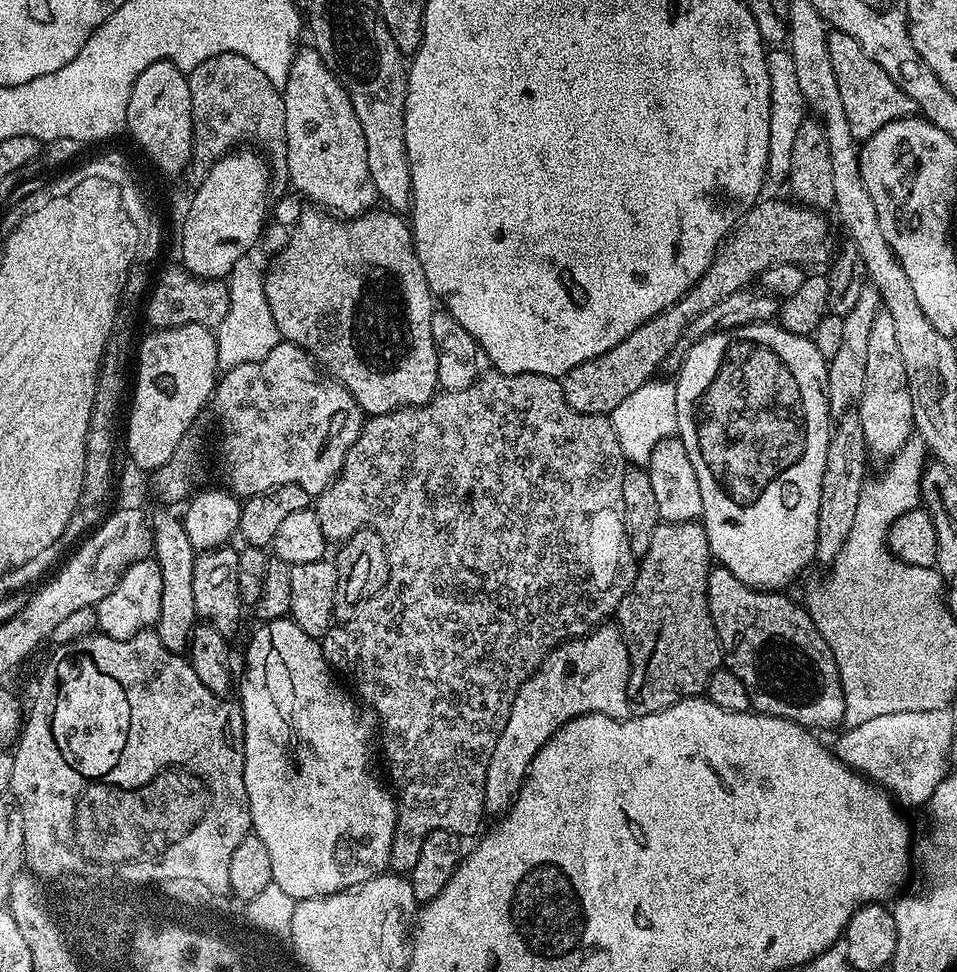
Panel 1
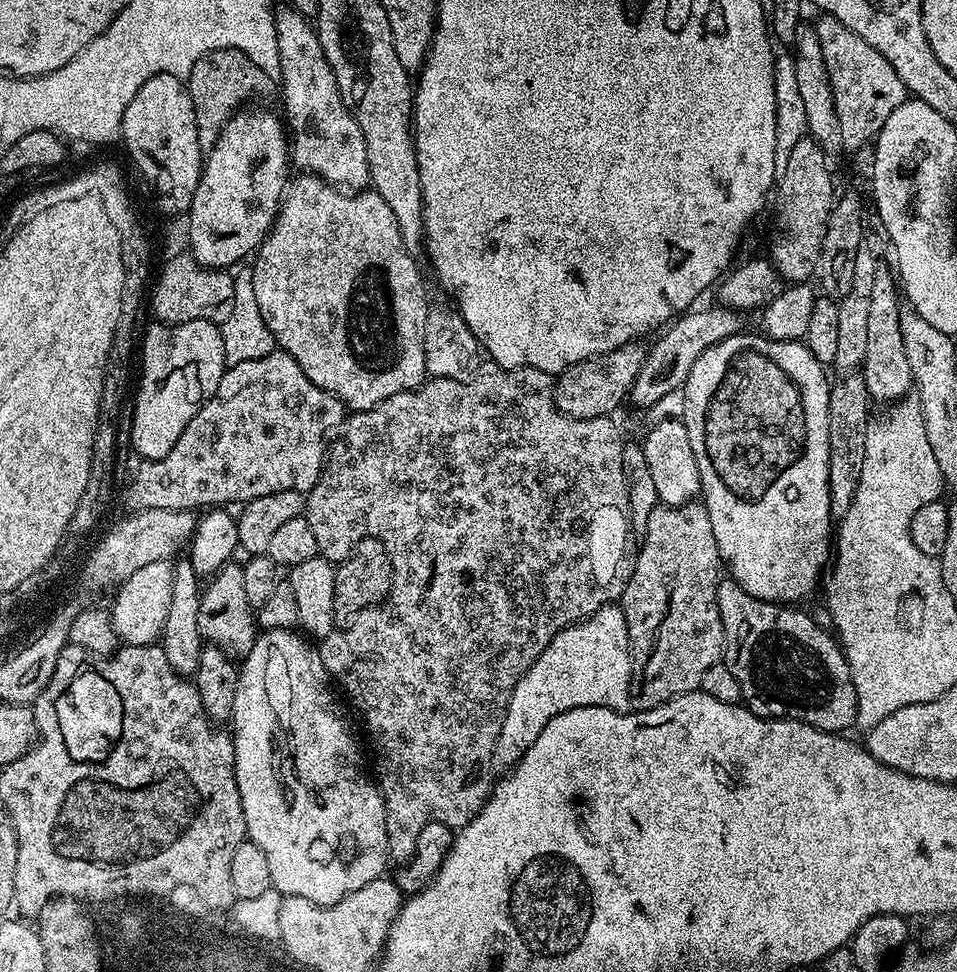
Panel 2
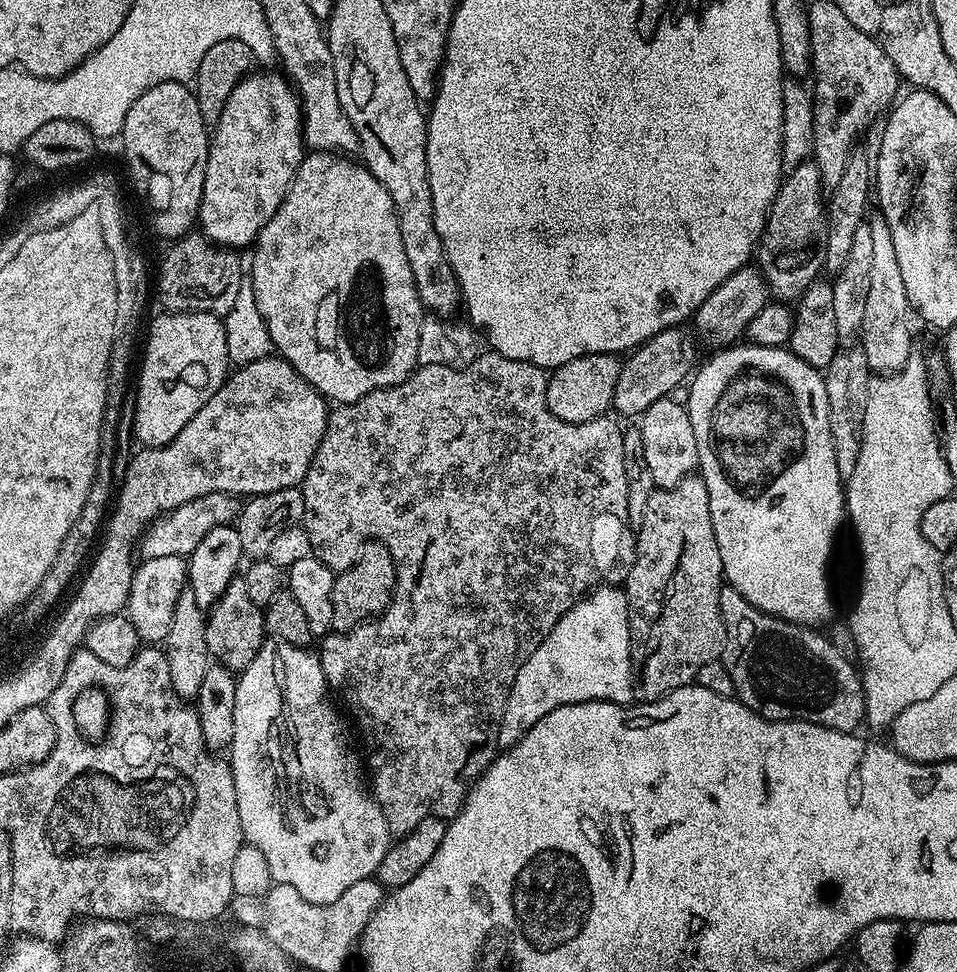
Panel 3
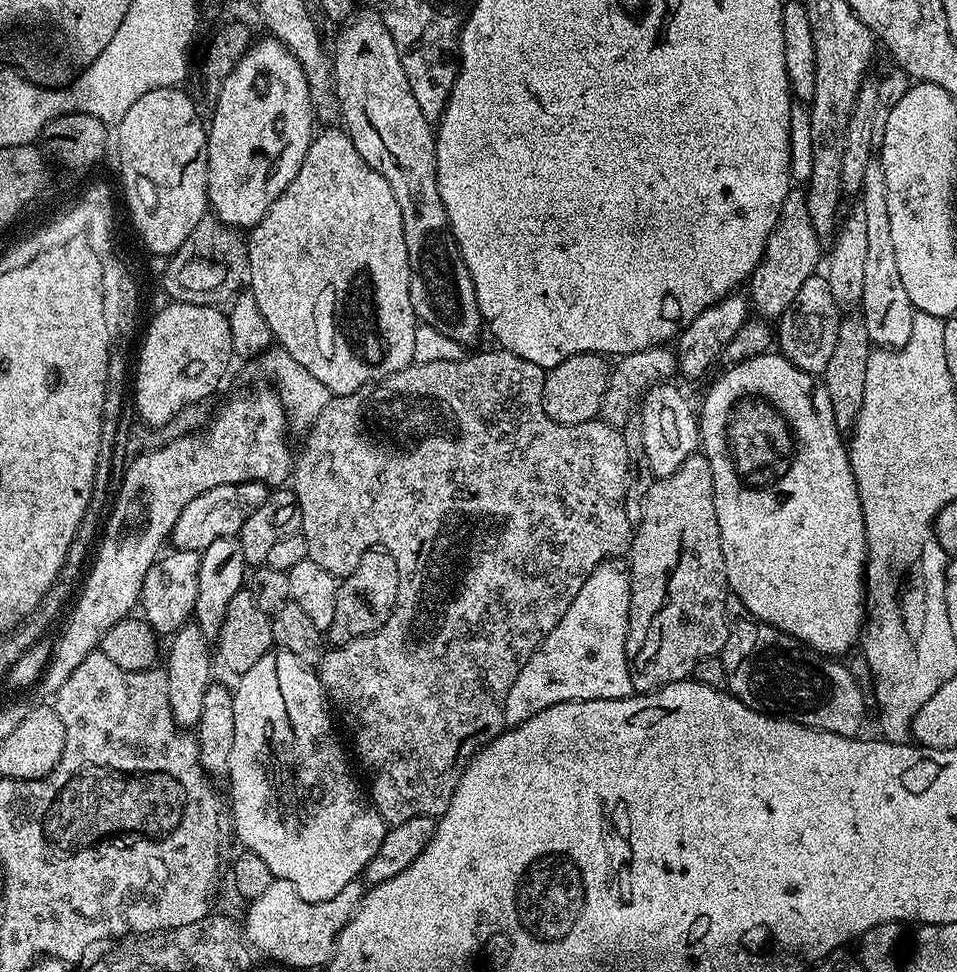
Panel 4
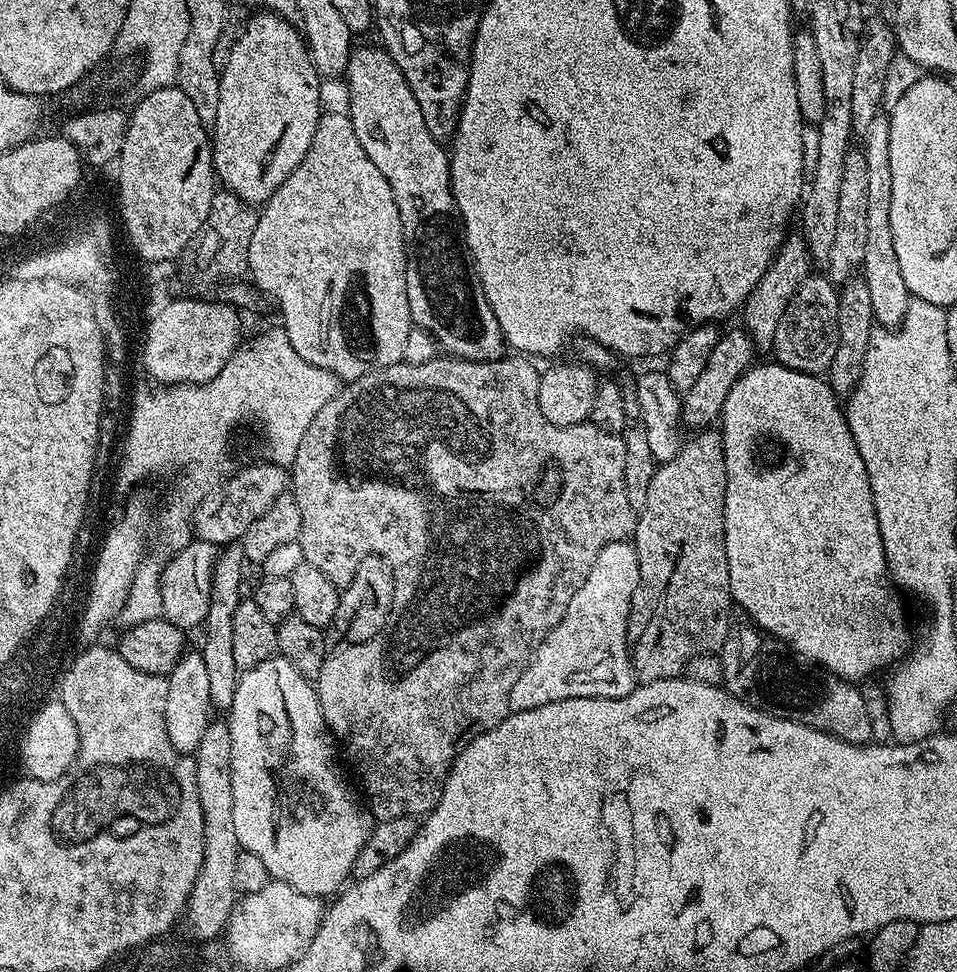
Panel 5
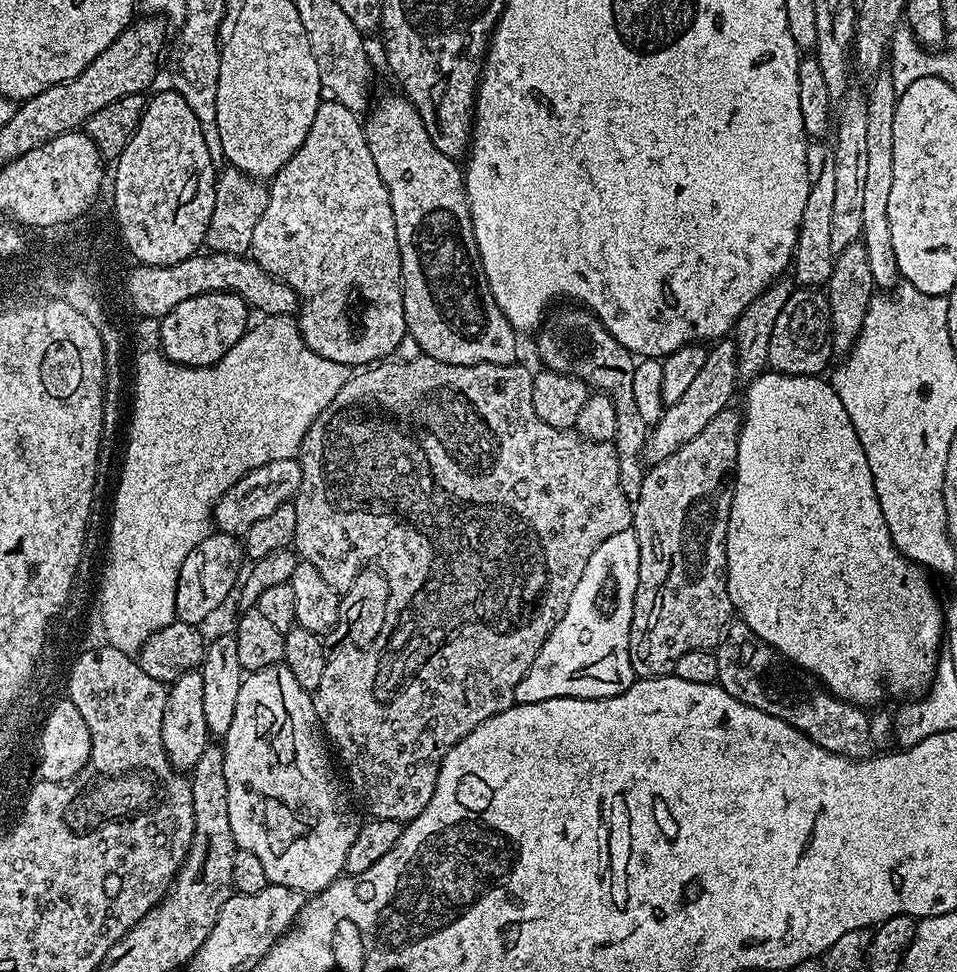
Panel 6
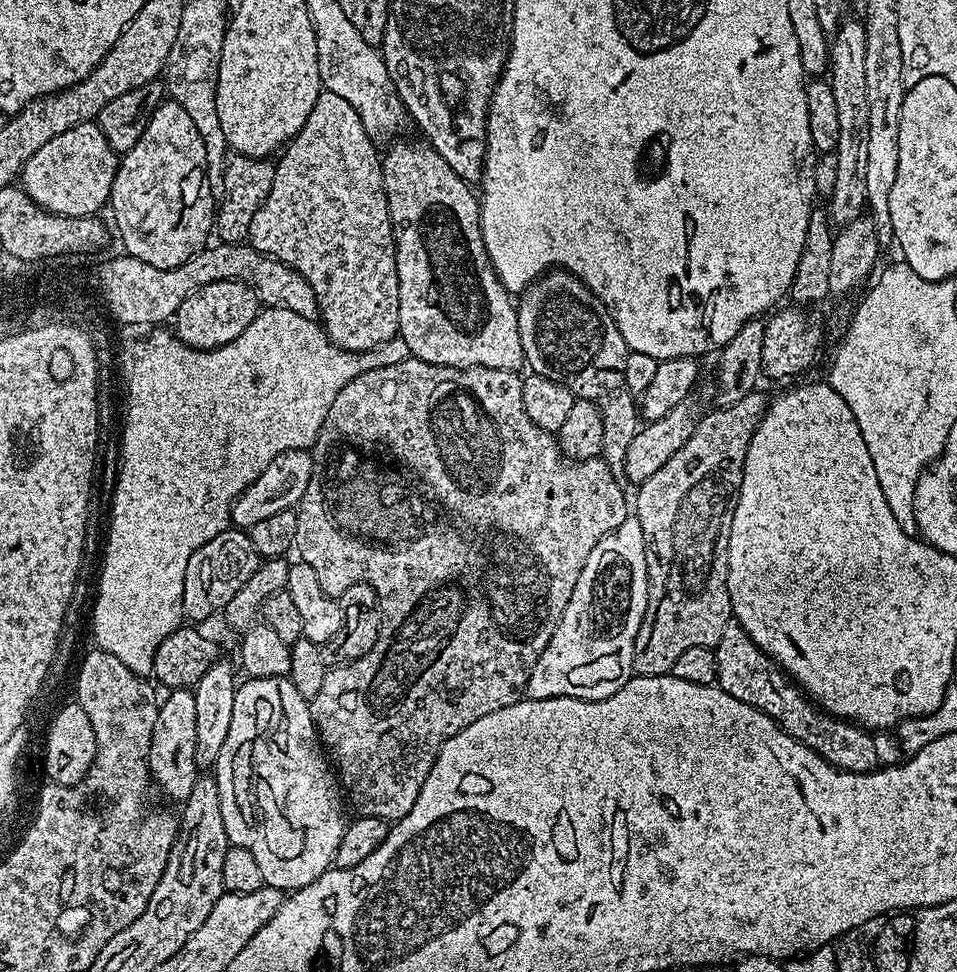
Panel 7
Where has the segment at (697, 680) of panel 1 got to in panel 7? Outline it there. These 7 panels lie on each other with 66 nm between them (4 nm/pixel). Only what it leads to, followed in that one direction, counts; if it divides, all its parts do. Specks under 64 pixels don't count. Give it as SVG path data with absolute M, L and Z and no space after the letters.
M754 390L738 402L716 406L713 412L712 409L705 411L686 446L682 446L682 450L678 450L678 454L658 470L658 474L650 474L650 478L635 489L634 515L642 526L646 542L648 575L648 609L634 642L632 671L635 675L667 676L684 651L691 650L693 646L715 649L722 638L722 630L733 619L728 593L730 522L734 518L736 495L742 486L746 450L769 403L769 397L764 397L760 390Z

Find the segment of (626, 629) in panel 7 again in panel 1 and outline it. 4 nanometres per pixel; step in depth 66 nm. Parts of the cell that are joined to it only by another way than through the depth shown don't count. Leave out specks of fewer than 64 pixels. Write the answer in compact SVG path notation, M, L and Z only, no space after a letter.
M605 622L599 628L593 628L585 636L578 636L574 640L566 640L558 648L552 649L527 682L518 690L514 698L514 706L510 710L510 718L506 718L506 726L494 742L494 750L490 754L490 762L486 766L486 790L484 791L485 813L503 814L508 811L520 788L528 779L528 766L532 759L546 746L546 742L566 722L575 716L585 716L591 712L606 714L615 720L625 719L629 715L628 702L628 647L624 636L615 623Z

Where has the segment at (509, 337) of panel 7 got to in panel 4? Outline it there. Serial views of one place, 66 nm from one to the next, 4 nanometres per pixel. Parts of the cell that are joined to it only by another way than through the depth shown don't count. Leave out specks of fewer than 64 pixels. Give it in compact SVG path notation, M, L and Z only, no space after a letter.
M353 15L336 36L332 70L336 102L340 105L339 119L344 120L342 128L354 142L354 150L358 150L368 165L390 182L390 190L394 190L394 198L398 198L406 254L410 258L410 302L414 302L417 321L441 331L454 342L468 346L471 340L479 338L480 328L482 332L485 323L478 310L472 275L448 229L448 215L438 194L436 133L430 121L422 118L422 106L418 106L414 94L410 94L410 82L406 82L406 70L402 70L398 46L394 46L394 38L390 30L386 30L383 15L360 15Z

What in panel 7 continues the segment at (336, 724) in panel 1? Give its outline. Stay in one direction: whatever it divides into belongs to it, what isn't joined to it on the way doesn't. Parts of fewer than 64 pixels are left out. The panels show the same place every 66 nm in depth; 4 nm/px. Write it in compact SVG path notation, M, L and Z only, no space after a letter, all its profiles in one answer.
M280 676L280 684L286 700L284 710L288 712L288 728L274 728L274 722L268 720L264 708L264 702L274 702L274 678L248 678L237 687L234 715L230 717L230 730L226 734L226 742L222 742L222 750L214 765L214 775L218 782L222 822L226 826L229 845L250 850L250 854L254 854L267 887L295 890L310 886L310 882L333 867L346 827L346 800L337 773L326 759L325 749L316 733L316 723L308 709L309 701L304 700L298 690L294 690L287 676Z

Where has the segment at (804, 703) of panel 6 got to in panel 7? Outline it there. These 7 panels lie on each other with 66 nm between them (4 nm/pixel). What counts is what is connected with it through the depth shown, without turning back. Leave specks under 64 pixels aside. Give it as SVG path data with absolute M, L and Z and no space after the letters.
M729 622L714 649L718 662L716 684L723 692L762 710L786 734L818 753L826 762L843 772L874 772L880 764L874 750L874 736L855 722L831 716L806 695L803 688L752 641L739 624Z

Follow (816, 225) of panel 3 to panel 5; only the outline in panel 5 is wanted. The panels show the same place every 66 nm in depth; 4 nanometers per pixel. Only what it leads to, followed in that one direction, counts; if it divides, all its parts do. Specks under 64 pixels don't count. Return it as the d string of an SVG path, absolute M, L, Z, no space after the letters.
M799 234L785 235L784 241L776 250L776 256L766 270L766 274L762 274L758 286L754 286L754 290L750 290L750 294L742 305L742 313L744 312L742 327L756 343L757 353L772 352L772 343L774 334L778 330L778 322L782 322L782 314L786 314L786 306L790 306L790 298L794 298L800 283L813 271L812 267L814 267L814 261L808 255L804 237Z

